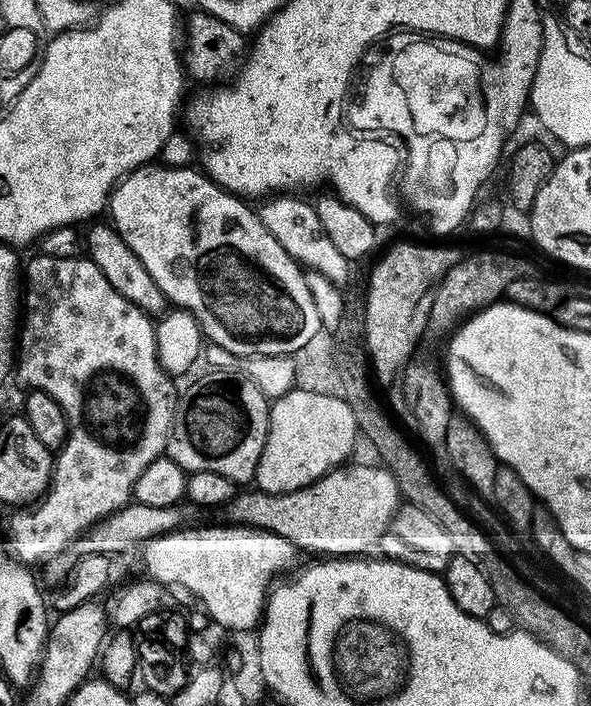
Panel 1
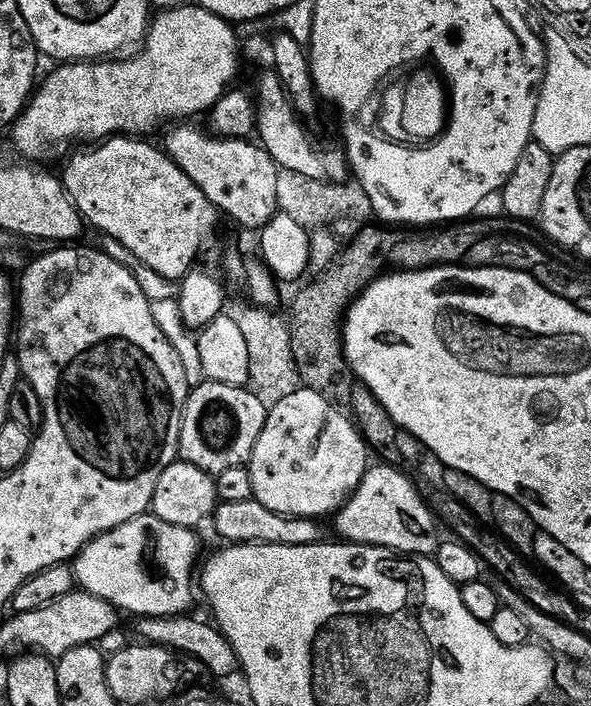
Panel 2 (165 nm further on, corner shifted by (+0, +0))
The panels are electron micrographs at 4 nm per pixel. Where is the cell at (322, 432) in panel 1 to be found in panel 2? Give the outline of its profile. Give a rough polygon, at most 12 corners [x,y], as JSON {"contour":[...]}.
{"contour":[[301,386],[267,409],[252,495],[324,518],[368,468],[355,423]]}

